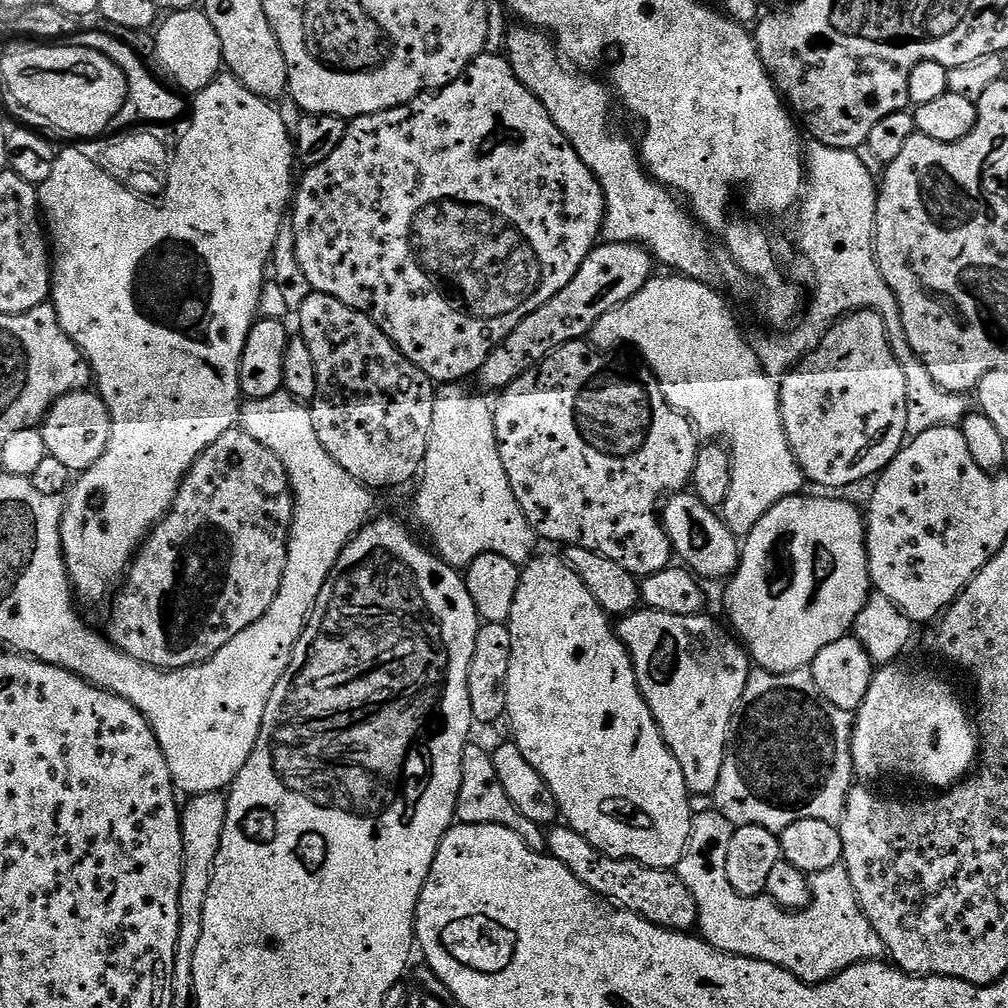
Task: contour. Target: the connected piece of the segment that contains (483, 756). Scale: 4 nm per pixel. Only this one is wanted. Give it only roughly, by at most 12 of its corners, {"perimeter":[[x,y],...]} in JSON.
{"perimeter":[[491,751],[462,754],[456,820],[506,826],[544,852],[545,829],[510,802]]}

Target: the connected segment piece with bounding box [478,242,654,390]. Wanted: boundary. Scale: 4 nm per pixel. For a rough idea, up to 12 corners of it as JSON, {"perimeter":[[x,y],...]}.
{"perimeter":[[597,243],[488,355],[506,389],[653,279],[640,244]]}

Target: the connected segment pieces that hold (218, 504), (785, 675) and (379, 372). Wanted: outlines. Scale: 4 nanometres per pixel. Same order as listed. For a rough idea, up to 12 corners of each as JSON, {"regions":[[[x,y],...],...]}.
{"regions":[[[239,426],[140,545],[107,639],[165,670],[278,598],[292,487]],[[751,672],[674,869],[698,932],[820,984],[885,955],[846,866],[808,906],[738,894],[742,826],[839,825],[853,713]],[[298,311],[326,454],[365,488],[428,456],[436,388],[364,312]]]}

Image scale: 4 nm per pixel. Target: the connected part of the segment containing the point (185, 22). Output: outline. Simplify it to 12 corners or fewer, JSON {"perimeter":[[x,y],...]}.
{"perimeter":[[199,7],[155,29],[156,56],[185,94],[224,68],[222,42]]}

